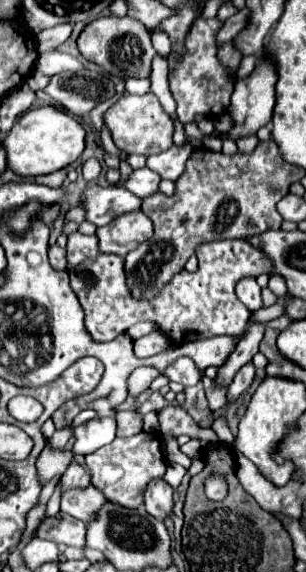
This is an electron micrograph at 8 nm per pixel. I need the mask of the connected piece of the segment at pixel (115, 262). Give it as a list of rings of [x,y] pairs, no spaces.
[[[243,239],[207,243],[197,249],[197,259],[195,273],[179,271],[153,299],[135,299],[129,293],[123,257],[119,255],[101,253],[95,259],[85,259],[73,267],[69,271],[71,289],[77,293],[85,311],[85,327],[91,337],[95,337],[95,341],[111,341],[139,321],[153,321],[173,345],[217,335],[241,337],[245,333],[249,311],[237,299],[233,283],[241,277],[268,274],[273,269],[273,261],[261,249]]]

